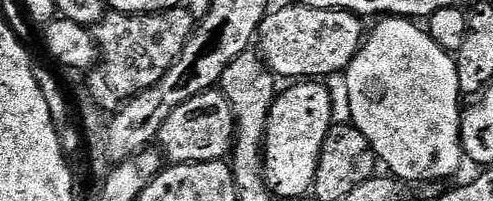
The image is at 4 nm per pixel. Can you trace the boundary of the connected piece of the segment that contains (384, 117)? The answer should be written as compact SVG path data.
M386 16L381 20L369 33L366 34L364 41L358 51L358 56L349 62L344 72L345 91L347 93L347 103L349 105L349 113L351 115L350 122L366 137L371 146L371 150L376 156L376 160L390 170L388 171L394 178L398 178L401 182L412 185L415 181L435 181L437 179L447 179L451 175L451 167L457 167L463 163L463 152L461 150L460 141L460 112L459 91L461 89L461 72L457 68L454 56L438 45L428 32L421 26L417 27L416 22L408 18L397 16Z

